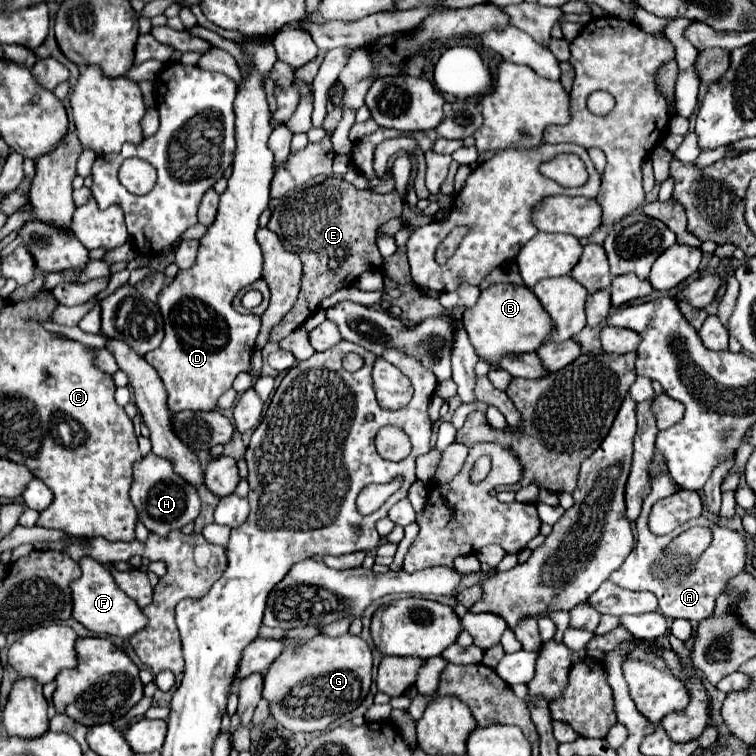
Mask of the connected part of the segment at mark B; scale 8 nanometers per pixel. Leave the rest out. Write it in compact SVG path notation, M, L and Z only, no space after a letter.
M494 284L484 290L476 306L464 312L464 326L480 360L488 362L490 366L496 366L506 354L536 352L554 330L554 322L534 292L526 286L512 284Z

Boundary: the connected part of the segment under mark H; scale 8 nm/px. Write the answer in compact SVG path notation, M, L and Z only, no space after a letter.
M154 452L142 456L138 462L134 462L134 482L130 488L132 502L138 508L140 522L148 528L148 532L154 532L156 536L166 538L172 530L180 530L186 524L194 522L200 514L200 496L198 490L182 476L178 476L170 464L170 460L156 456Z

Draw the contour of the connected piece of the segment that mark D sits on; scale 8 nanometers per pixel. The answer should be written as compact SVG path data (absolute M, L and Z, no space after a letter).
M270 32L270 34L264 34L264 36L250 36L250 40L240 42L240 46L242 46L244 54L250 58L250 72L248 72L248 76L242 78L242 82L238 84L238 94L236 94L236 100L234 100L234 114L236 114L236 154L234 154L234 162L232 162L234 172L232 172L232 176L230 176L230 180L228 180L228 188L226 188L224 194L220 196L220 206L218 206L216 220L212 222L212 226L208 228L208 232L206 232L206 234L202 236L202 240L200 240L200 250L198 250L198 258L196 258L196 262L194 262L194 268L180 270L180 272L176 274L176 278L168 284L168 288L162 288L160 294L158 294L158 306L160 306L160 312L162 312L162 318L164 318L164 340L162 340L162 344L160 344L156 350L152 350L152 352L148 352L148 354L144 356L144 358L156 368L160 380L164 382L166 392L168 392L168 406L170 406L172 412L182 412L182 410L204 410L204 412L208 412L208 410L214 410L218 398L220 398L228 388L232 388L234 378L236 378L240 372L250 372L250 368L252 368L250 356L252 356L252 350L254 350L254 340L256 340L256 336L258 336L258 332L260 332L260 316L242 316L242 314L238 314L238 312L232 308L232 300L234 300L234 296L236 296L244 286L250 286L250 284L256 282L256 280L260 278L260 274L262 274L262 252L260 252L260 246L258 246L254 234L256 234L256 230L258 230L258 218L260 218L260 214L268 208L268 200L270 200L270 196L268 196L268 192L270 192L270 180L272 180L272 176L274 176L274 154L272 154L272 150L268 148L268 136L272 134L274 128L272 128L272 114L270 114L270 110L268 110L266 92L264 92L264 78L266 78L266 76L270 74L270 70L274 68L276 52L274 52L274 46L272 46L272 32Z

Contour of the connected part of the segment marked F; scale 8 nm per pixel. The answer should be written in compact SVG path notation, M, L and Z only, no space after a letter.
M84 556L80 562L82 574L80 578L70 582L72 588L72 618L76 618L82 626L86 626L90 632L96 634L110 634L124 640L130 640L132 634L136 634L140 628L144 628L146 616L142 610L134 604L132 598L128 598L112 580L112 574L106 566L92 560L90 556Z

